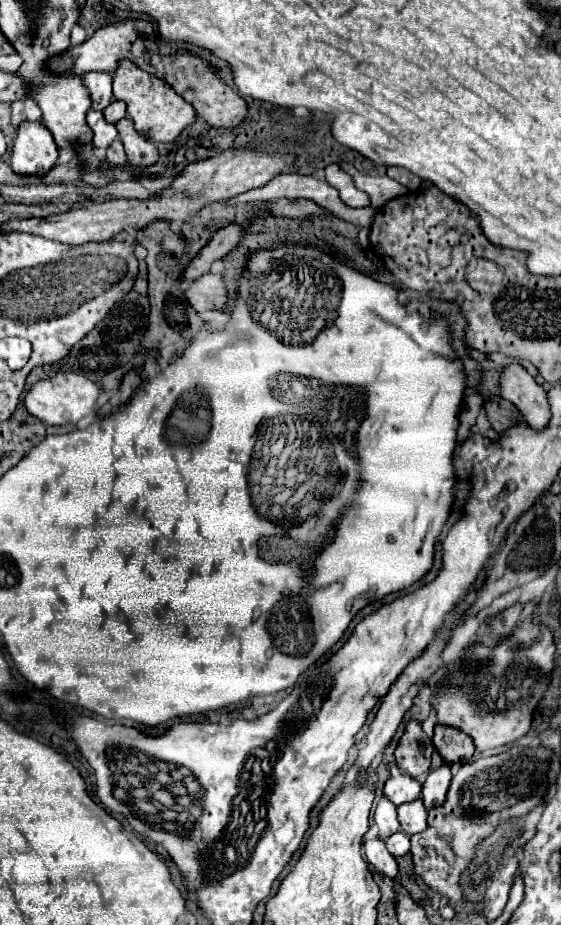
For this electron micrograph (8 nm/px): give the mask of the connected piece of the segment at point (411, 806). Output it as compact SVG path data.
M418 798L416 802L408 802L404 806L398 808L398 820L400 820L400 828L406 832L406 834L416 834L416 832L422 832L426 830L426 808L422 804L422 800Z

